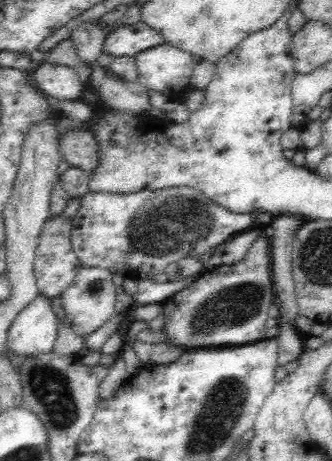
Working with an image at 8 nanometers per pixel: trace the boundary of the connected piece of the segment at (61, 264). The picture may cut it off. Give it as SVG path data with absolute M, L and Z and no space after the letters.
M61 214L55 218L47 218L41 234L39 234L39 246L35 254L34 273L40 294L49 298L59 297L60 294L75 280L79 269L82 267L78 256L73 250L70 241L71 219L61 219Z

